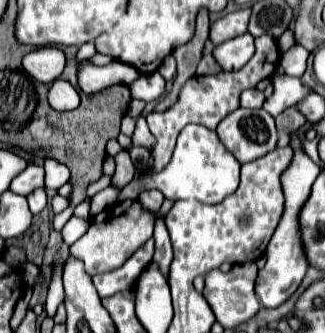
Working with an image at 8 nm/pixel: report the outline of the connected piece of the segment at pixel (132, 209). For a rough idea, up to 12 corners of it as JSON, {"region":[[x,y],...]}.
{"region":[[123,201],[69,247],[89,275],[121,267],[153,235],[153,213]]}

